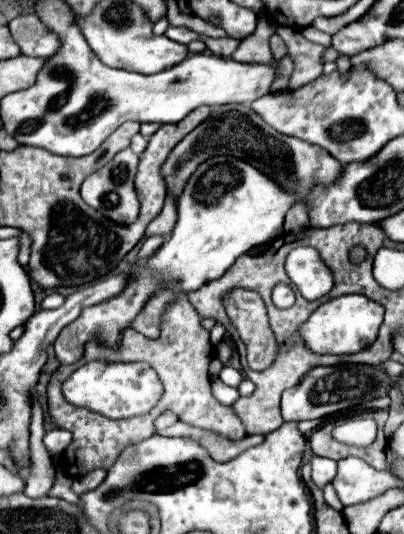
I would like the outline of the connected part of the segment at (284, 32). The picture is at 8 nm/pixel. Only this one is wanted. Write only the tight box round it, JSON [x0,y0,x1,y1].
[276,26,328,90]

